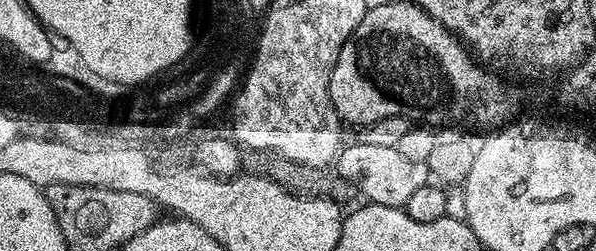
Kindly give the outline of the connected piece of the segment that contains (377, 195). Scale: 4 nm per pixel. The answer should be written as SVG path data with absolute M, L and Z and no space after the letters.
M356 141L342 146L336 160L335 170L344 177L354 189L361 191L370 203L404 208L407 197L412 197L421 187L430 182L431 176L426 164L410 161L403 157L395 147L387 149L380 145L363 145Z

